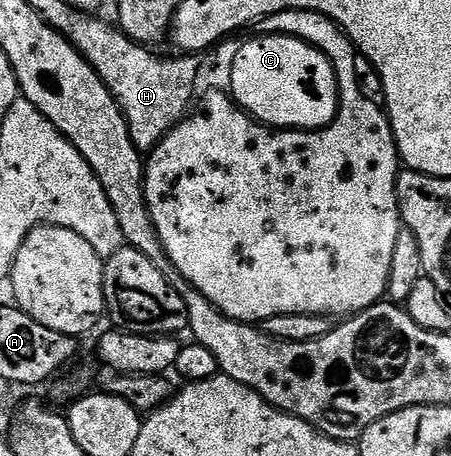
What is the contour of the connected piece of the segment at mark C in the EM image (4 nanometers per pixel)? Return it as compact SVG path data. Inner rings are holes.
M266 34L264 40L251 42L239 54L239 58L235 62L235 92L237 92L239 100L251 108L253 114L267 116L267 114L263 114L263 110L267 110L267 106L257 100L261 100L259 98L261 92L269 92L269 86L267 86L269 82L289 84L289 86L279 86L279 90L287 90L289 96L291 96L291 91L288 88L297 88L299 92L295 92L295 94L302 95L307 94L311 89L315 98L309 104L315 104L315 106L311 106L311 108L315 108L315 124L328 126L334 120L336 111L339 110L339 87L334 83L334 71L331 61L319 51L318 47L310 46L297 37Z

